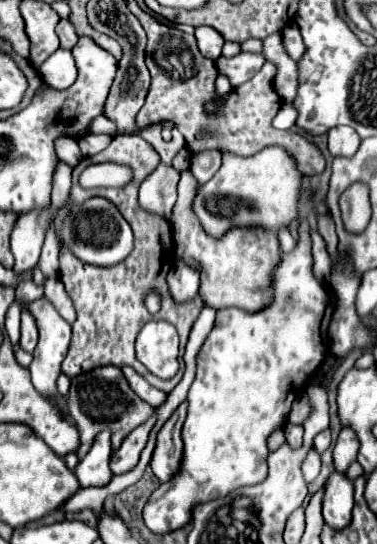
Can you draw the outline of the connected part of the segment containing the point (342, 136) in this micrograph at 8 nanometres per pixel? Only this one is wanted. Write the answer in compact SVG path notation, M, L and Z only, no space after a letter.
M345 125L333 127L329 133L329 151L333 157L351 157L359 147L359 135Z

